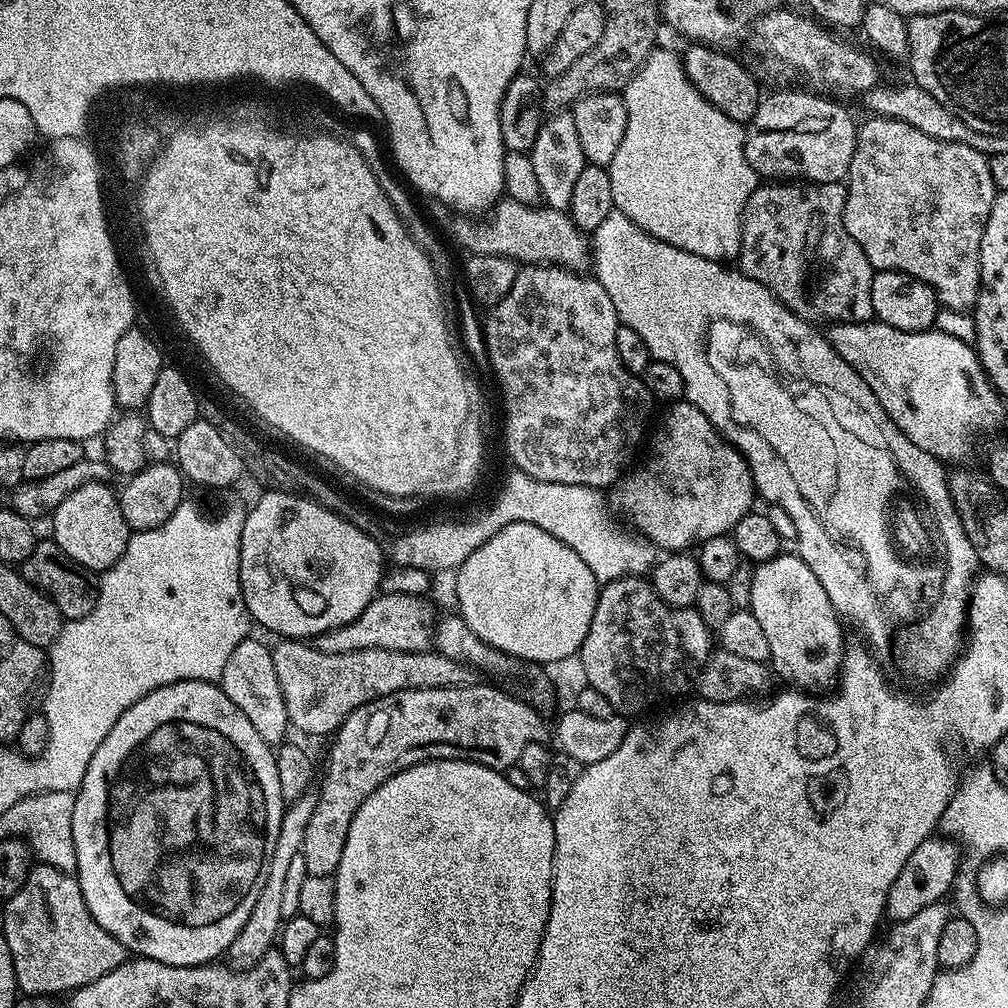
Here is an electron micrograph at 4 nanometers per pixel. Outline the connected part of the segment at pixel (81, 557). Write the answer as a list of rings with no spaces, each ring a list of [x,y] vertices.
[[[104,482],[83,484],[74,490],[50,514],[52,520],[51,539],[55,540],[74,562],[86,566],[93,574],[112,568],[128,545],[130,529],[126,518],[122,518],[120,501],[115,491],[108,489]]]

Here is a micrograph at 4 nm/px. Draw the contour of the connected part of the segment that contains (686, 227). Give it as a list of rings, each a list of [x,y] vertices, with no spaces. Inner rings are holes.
[[[653,50],[644,59],[644,65],[622,92],[628,115],[626,135],[618,154],[614,154],[614,162],[607,166],[615,211],[626,214],[646,234],[678,250],[721,262],[735,261],[740,255],[740,220],[748,196],[758,186],[757,174],[746,162],[745,125],[726,118],[722,110],[698,94],[677,53],[660,51]]]

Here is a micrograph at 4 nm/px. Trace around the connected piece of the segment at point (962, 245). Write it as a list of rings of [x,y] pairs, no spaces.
[[[881,116],[868,118],[865,124],[861,123],[856,129],[854,158],[850,158],[850,170],[846,177],[844,225],[850,238],[854,238],[858,246],[862,246],[866,258],[875,271],[898,271],[912,276],[914,280],[921,280],[936,292],[939,303],[945,308],[953,308],[959,312],[975,309],[976,298],[980,294],[982,230],[986,226],[986,218],[990,218],[990,206],[994,206],[994,198],[998,191],[994,178],[990,174],[988,162],[989,157],[982,155],[978,150],[958,142],[942,142],[938,138],[930,138],[930,134],[922,134],[922,130],[914,130],[910,122],[898,122],[894,118],[882,118]]]

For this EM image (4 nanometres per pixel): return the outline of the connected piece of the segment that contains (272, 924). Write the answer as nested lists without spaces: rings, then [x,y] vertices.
[[[305,794],[291,801],[285,807],[280,829],[278,830],[278,842],[274,842],[274,850],[268,860],[268,867],[265,869],[262,893],[258,896],[257,901],[254,902],[250,917],[228,951],[229,959],[231,957],[235,965],[245,968],[255,964],[277,941],[284,921],[282,916],[283,885],[286,883],[287,868],[290,867],[290,861],[295,856],[300,855],[302,842],[306,838],[306,826],[310,823],[310,817],[314,815],[315,805],[316,796]]]

